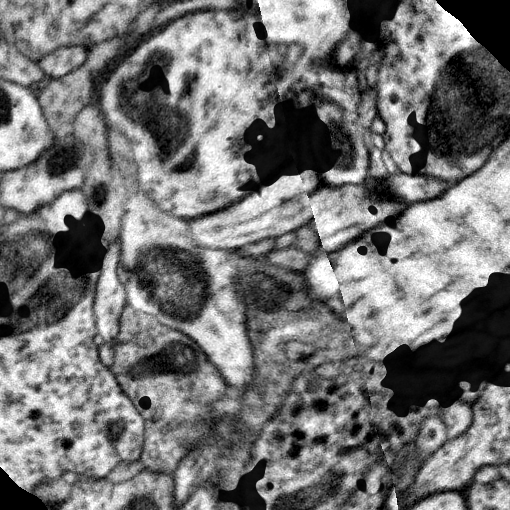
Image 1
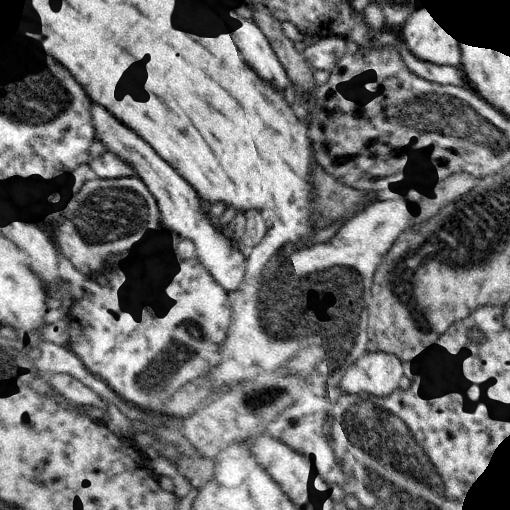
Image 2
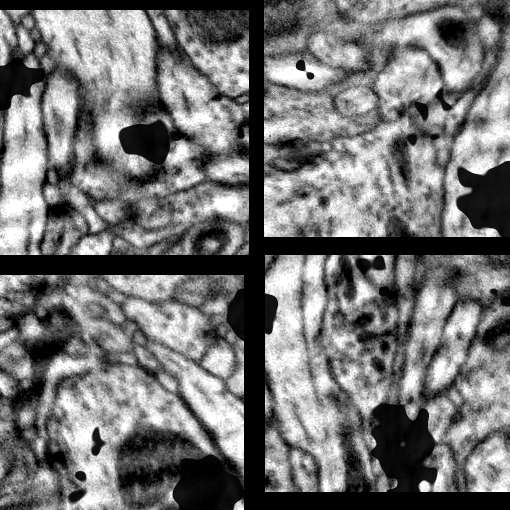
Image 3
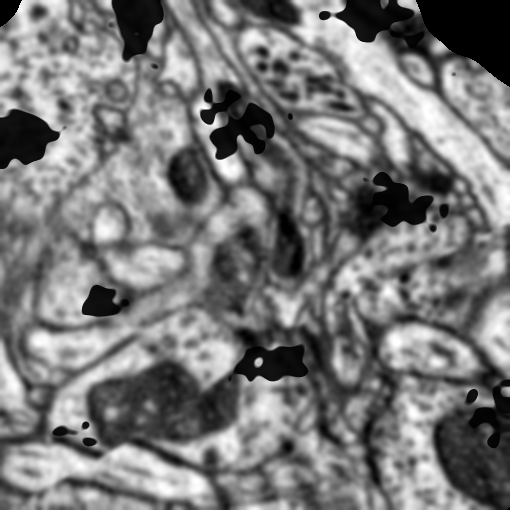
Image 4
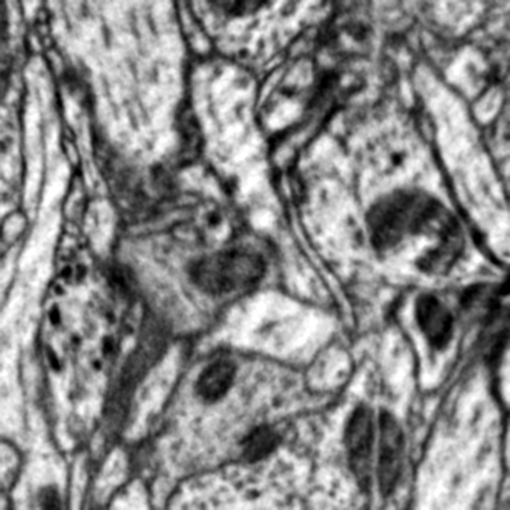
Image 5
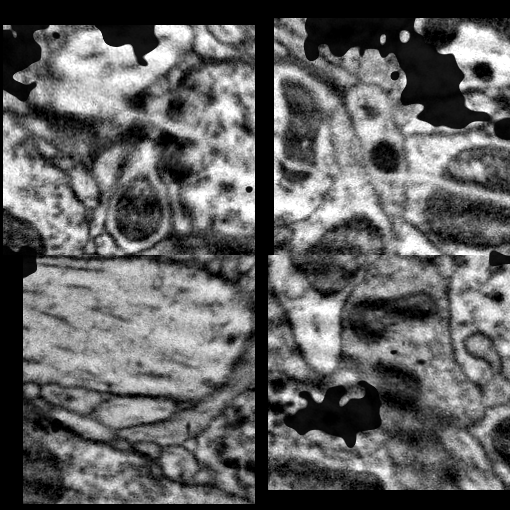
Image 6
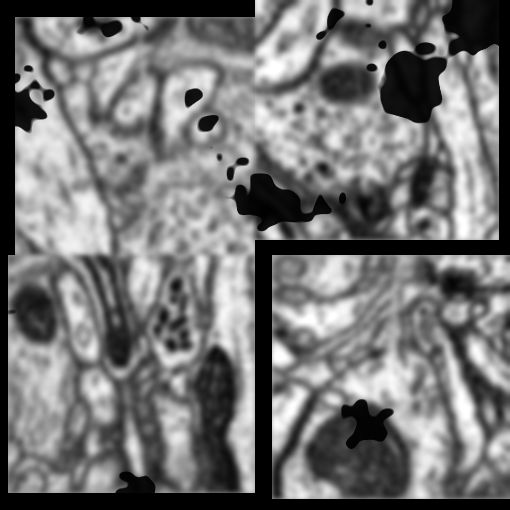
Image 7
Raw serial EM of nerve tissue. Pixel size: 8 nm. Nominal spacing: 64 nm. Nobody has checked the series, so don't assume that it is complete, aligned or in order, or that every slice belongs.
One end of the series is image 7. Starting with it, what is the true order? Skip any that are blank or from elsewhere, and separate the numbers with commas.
7, 4, 3, 5, 1, 6, 2

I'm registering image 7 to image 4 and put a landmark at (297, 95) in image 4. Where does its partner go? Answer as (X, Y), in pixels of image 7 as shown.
(161, 306)

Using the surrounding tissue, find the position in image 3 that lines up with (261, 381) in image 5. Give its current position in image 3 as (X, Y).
(285, 109)

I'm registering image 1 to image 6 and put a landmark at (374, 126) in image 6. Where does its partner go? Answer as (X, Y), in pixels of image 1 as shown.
(94, 155)

